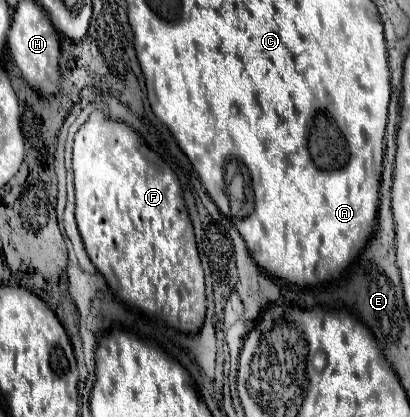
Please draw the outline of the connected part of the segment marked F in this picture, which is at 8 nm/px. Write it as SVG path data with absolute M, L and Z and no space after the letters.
M92 112L88 122L78 130L74 138L72 168L76 186L76 224L92 264L106 278L110 290L124 304L144 314L156 314L180 332L196 334L206 314L204 272L176 174L164 168L160 156L146 146L134 128L110 120L104 112Z

